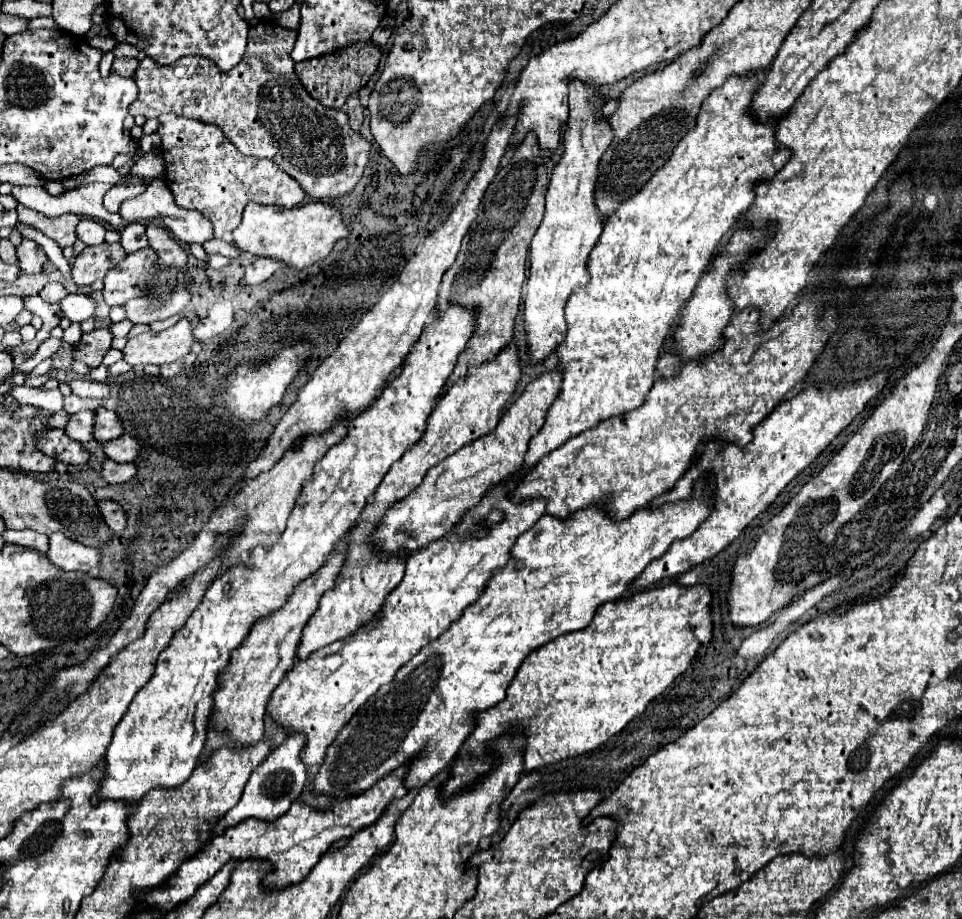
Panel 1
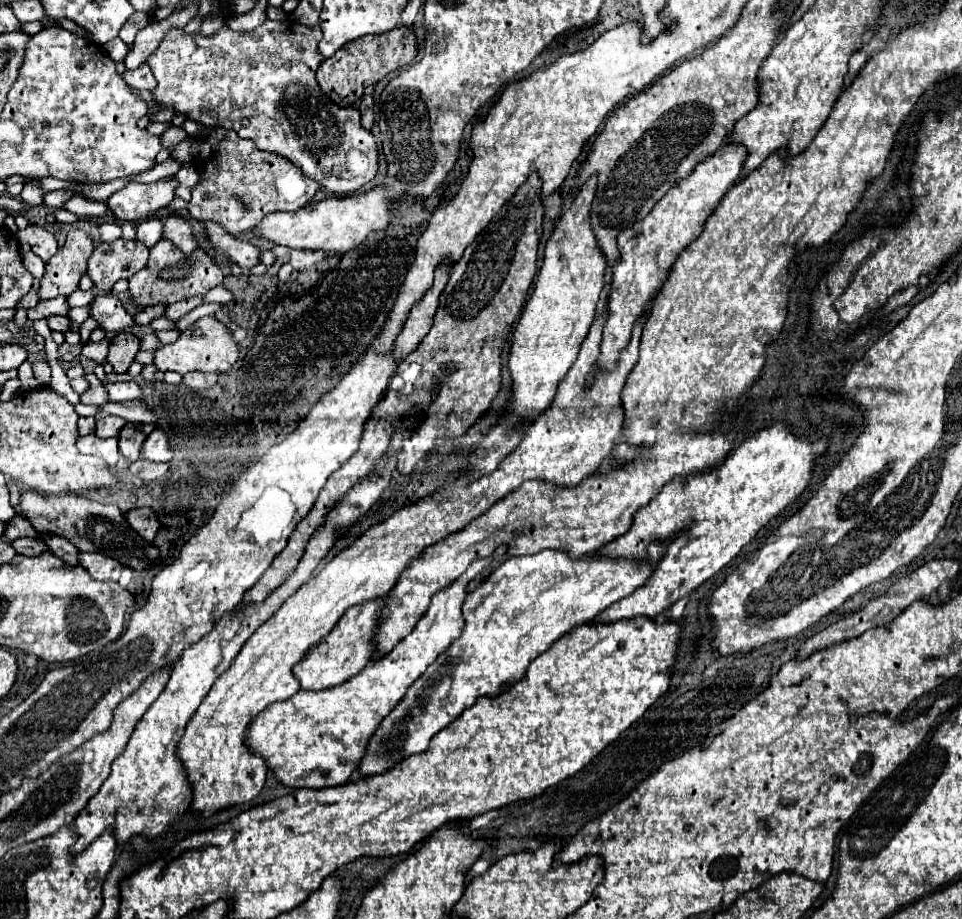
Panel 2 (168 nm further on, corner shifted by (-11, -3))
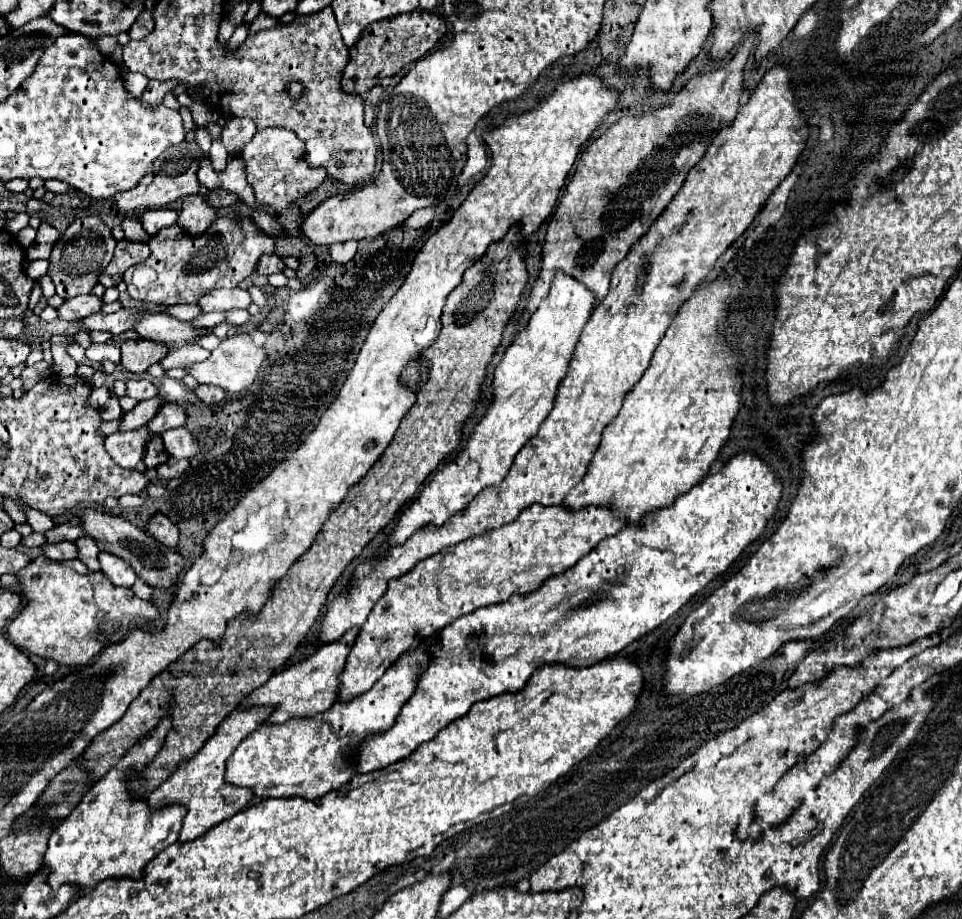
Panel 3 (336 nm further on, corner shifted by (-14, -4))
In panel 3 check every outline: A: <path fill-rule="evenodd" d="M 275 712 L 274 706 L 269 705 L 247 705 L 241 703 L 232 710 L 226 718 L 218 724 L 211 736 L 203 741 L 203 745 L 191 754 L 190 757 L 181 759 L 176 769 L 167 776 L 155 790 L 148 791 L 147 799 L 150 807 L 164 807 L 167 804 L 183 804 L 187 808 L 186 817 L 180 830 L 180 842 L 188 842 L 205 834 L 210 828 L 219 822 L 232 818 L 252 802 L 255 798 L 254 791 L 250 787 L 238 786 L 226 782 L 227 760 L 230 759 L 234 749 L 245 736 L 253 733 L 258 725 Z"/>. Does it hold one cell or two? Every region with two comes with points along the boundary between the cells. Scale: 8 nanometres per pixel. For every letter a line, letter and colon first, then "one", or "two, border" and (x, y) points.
A: one

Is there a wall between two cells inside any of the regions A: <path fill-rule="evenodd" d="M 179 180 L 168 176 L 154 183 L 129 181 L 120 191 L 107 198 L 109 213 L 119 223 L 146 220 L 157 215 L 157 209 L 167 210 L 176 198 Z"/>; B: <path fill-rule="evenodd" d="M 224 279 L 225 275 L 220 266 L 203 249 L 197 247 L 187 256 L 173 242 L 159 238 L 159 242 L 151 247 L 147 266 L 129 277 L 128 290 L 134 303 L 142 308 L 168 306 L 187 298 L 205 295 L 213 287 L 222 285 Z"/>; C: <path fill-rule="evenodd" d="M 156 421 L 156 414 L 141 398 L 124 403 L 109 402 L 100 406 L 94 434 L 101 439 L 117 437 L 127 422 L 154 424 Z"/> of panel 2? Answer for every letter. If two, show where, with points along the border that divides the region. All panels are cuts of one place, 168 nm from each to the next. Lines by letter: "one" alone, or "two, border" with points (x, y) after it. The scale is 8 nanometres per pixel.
A: one
B: one
C: two, border (96, 419), (112, 414), (121, 416), (127, 421)

